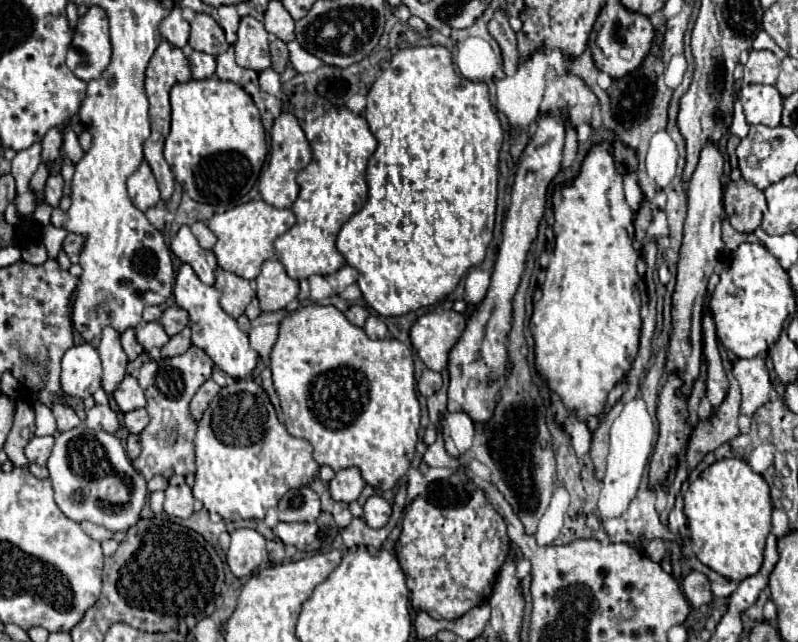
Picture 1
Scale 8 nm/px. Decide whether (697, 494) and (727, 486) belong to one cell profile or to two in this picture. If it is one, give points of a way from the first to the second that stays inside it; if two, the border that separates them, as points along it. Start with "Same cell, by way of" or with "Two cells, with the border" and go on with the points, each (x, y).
Same cell, by way of (712, 490)

